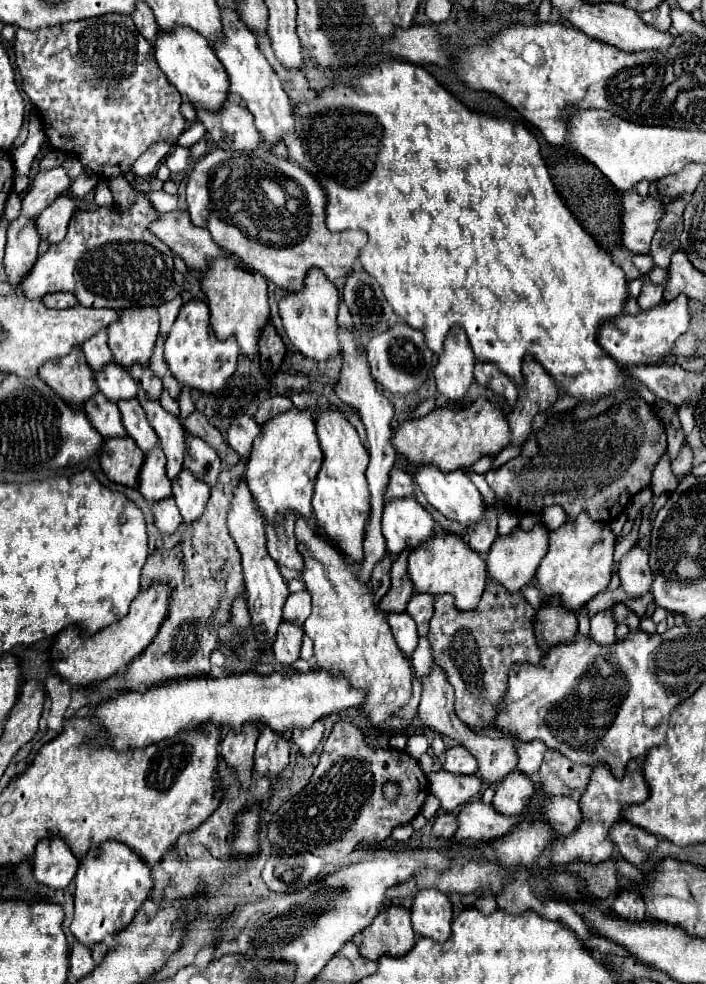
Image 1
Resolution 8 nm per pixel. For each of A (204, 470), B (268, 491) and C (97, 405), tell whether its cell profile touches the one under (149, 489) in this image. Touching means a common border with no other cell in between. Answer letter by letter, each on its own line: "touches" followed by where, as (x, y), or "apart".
A: apart
B: apart
C: apart

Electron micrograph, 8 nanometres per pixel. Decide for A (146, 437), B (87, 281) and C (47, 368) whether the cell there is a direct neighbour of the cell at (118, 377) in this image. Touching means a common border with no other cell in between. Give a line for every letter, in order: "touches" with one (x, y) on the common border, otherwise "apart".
A: touches (126, 399)
B: apart
C: touches (95, 381)

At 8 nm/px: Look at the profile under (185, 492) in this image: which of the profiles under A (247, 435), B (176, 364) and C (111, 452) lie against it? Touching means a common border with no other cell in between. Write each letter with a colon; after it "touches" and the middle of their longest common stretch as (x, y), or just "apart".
A: apart
B: apart
C: apart

